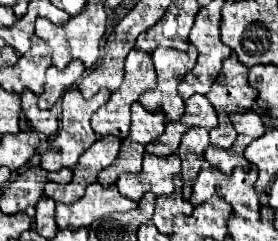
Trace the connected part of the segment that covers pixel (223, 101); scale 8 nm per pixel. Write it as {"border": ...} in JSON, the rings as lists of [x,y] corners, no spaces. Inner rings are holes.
{"border":[[[232,54],[222,62],[222,70],[212,84],[206,98],[214,106],[218,114],[232,114],[232,112],[248,112],[256,100],[256,90],[248,86],[246,80],[248,68],[238,64],[238,58]]]}

